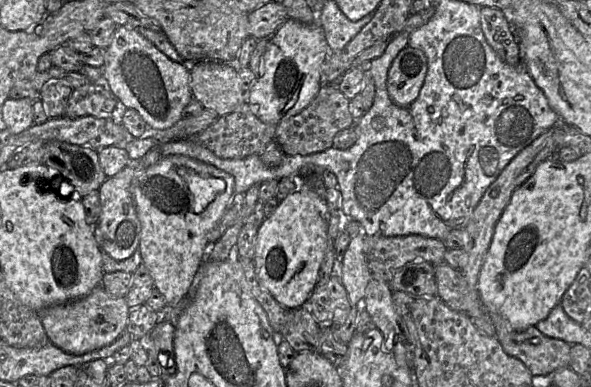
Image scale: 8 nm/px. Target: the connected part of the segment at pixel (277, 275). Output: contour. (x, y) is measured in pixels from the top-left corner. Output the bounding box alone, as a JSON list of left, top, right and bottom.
[253,190,328,309]

